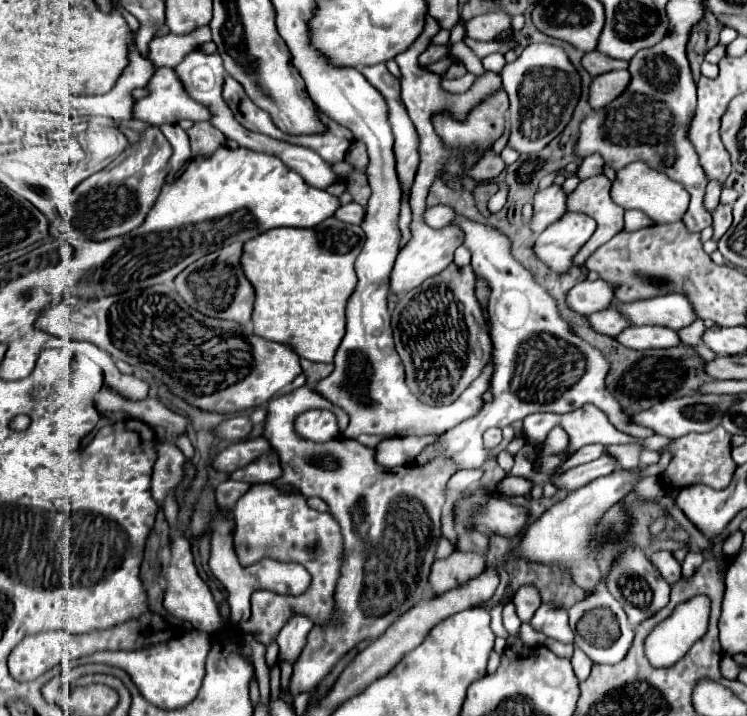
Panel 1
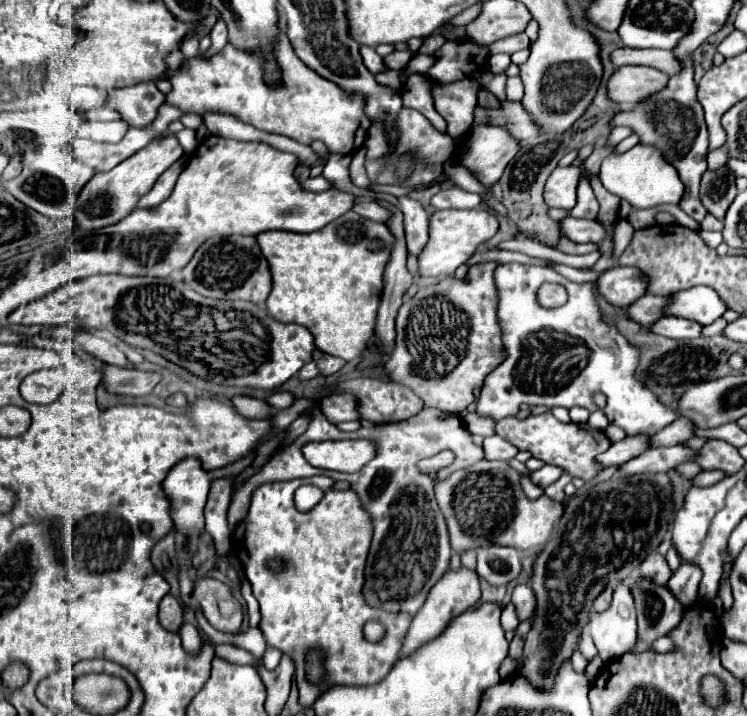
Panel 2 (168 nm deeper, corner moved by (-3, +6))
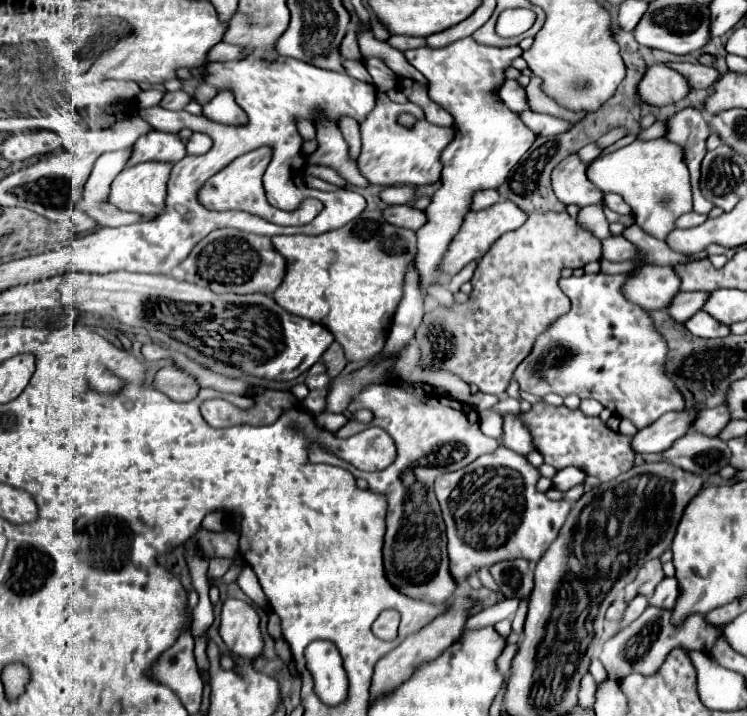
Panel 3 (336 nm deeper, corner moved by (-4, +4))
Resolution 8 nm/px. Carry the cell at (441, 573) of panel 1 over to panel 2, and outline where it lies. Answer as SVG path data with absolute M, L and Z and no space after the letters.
M461 566L459 570L447 570L441 580L431 588L423 608L413 616L413 622L409 626L409 632L403 640L403 650L401 654L407 656L411 652L415 652L415 648L419 648L421 644L429 642L431 638L439 636L443 632L443 628L451 622L451 618L459 616L461 612L473 608L481 598L481 590L479 590L479 578L477 578L477 572L475 570L469 570L465 566Z

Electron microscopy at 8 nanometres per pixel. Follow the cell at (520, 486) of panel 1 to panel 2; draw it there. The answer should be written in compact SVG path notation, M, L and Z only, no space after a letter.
M543 466L543 468L535 470L535 472L531 472L531 482L541 486L541 488L545 488L545 486L553 484L561 476L561 472L563 470L557 468L557 466Z

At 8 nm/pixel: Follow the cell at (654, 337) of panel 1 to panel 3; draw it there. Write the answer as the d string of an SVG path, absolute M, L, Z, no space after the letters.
M698 312L694 314L688 322L686 328L700 336L700 338L722 338L722 336L730 336L730 326L716 322L716 318L712 318L708 312Z

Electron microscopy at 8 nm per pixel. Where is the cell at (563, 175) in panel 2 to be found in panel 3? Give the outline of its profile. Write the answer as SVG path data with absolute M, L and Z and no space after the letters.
M570 154L554 168L552 188L564 204L588 206L600 204L604 200L604 192L588 180L586 164L578 158L578 154Z

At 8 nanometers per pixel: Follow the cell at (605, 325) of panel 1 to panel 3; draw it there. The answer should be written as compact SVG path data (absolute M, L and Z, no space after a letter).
M680 292L668 306L668 314L678 322L686 322L688 318L692 318L692 314L702 310L708 298L710 292Z

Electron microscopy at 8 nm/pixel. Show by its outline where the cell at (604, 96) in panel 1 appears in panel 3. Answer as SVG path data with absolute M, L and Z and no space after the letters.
M664 64L650 66L638 86L640 98L652 106L676 104L688 92L690 92L688 80L680 72L664 66Z

